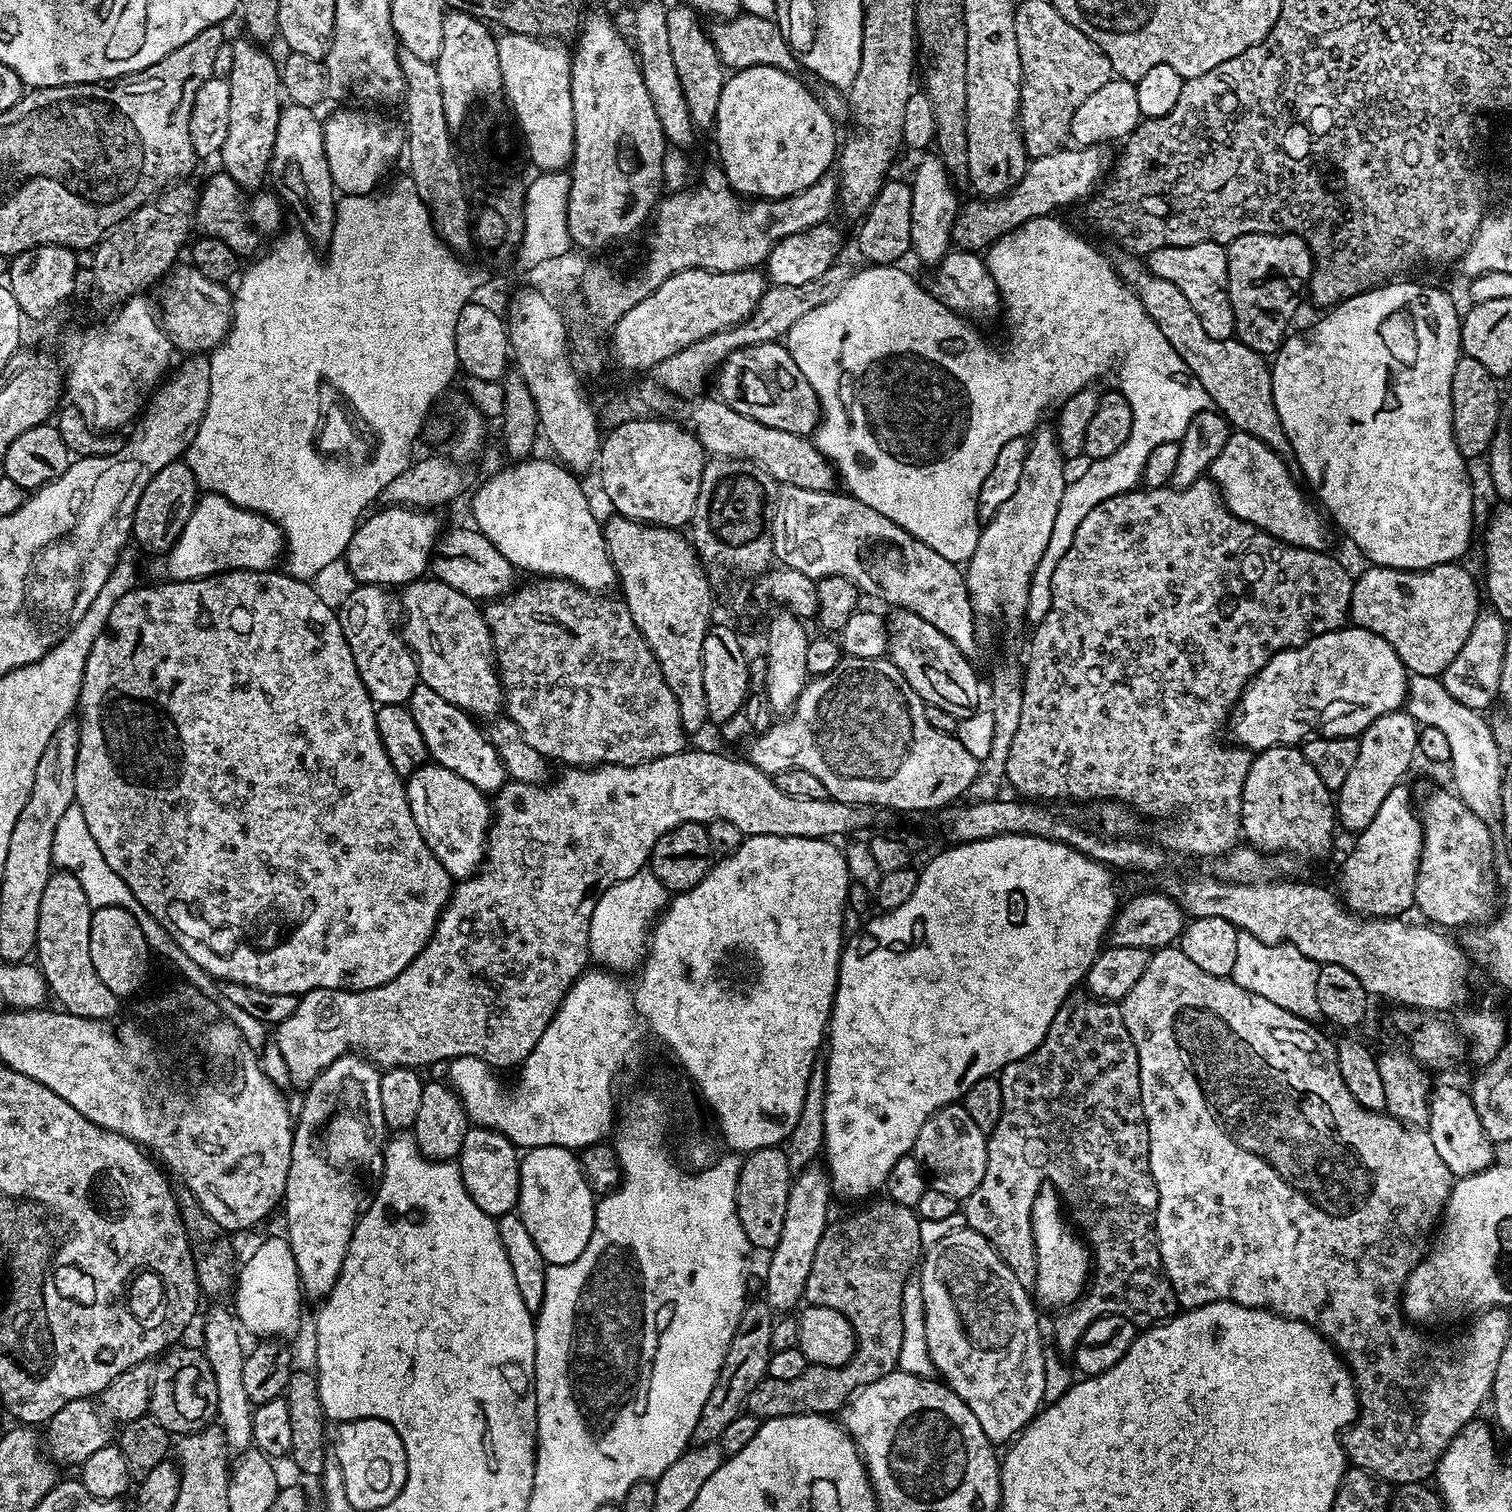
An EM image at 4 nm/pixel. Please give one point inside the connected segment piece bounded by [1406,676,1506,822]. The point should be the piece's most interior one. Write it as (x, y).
(1478, 776)

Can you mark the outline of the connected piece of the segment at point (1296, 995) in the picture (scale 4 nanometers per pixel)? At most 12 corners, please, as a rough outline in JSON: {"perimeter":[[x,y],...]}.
{"perimeter":[[1238,934],[1231,977],[1304,1020],[1321,1019],[1318,965],[1293,944]]}

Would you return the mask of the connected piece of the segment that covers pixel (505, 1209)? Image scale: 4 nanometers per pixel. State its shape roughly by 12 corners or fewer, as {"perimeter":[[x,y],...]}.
{"perimeter":[[469,1127],[458,1157],[486,1215],[513,1211],[520,1154],[492,1128]]}

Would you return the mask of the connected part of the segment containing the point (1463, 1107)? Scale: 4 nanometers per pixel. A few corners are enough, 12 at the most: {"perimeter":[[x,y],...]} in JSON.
{"perimeter":[[1431,1089],[1426,1131],[1453,1177],[1494,1162],[1472,1097]]}

